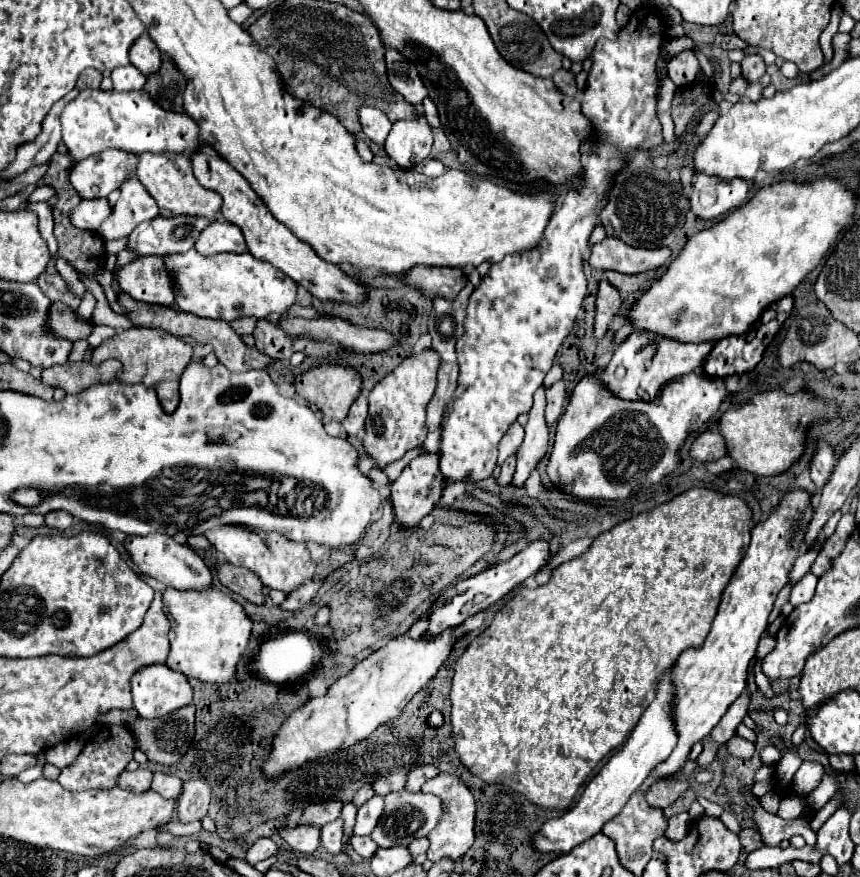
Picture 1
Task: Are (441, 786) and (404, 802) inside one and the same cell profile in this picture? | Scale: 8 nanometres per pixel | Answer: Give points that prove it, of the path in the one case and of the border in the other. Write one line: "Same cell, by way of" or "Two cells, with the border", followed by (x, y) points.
Two cells, with the border (420, 792), (436, 795), (441, 800), (442, 803), (442, 813), (439, 822), (436, 824), (436, 827), (426, 837)

